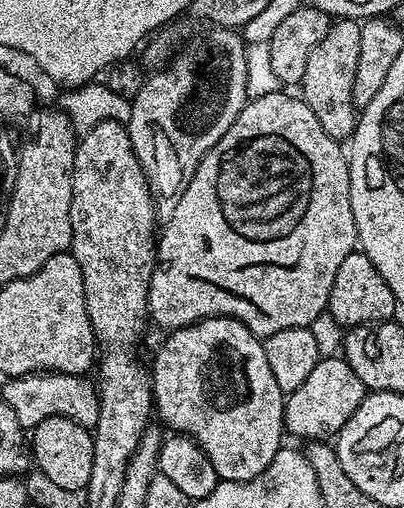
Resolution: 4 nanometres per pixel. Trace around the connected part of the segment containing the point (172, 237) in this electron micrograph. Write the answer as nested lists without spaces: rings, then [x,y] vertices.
[[[281,89],[276,92],[267,93],[265,96],[249,98],[243,109],[238,113],[238,117],[234,121],[234,125],[230,125],[230,129],[226,129],[226,133],[219,141],[204,154],[202,161],[196,166],[196,172],[192,175],[190,185],[186,185],[186,193],[182,193],[182,197],[178,201],[178,205],[174,205],[174,213],[167,216],[165,225],[158,235],[156,245],[156,267],[152,271],[150,277],[150,285],[148,286],[148,314],[153,324],[157,323],[160,327],[165,327],[165,332],[171,333],[179,330],[180,327],[189,327],[192,323],[199,322],[200,319],[214,319],[219,315],[225,315],[231,319],[241,319],[246,325],[246,329],[253,331],[255,335],[267,337],[274,333],[279,333],[281,329],[294,329],[295,327],[310,327],[319,314],[327,312],[328,298],[330,297],[330,289],[334,289],[334,277],[338,274],[338,268],[342,265],[342,261],[346,261],[346,257],[350,257],[352,251],[357,250],[358,240],[356,237],[356,226],[354,225],[354,209],[350,209],[350,173],[348,172],[348,156],[345,148],[334,138],[330,137],[330,133],[326,133],[326,129],[322,129],[322,124],[318,122],[318,117],[314,117],[310,105],[304,103],[303,98],[287,95],[287,90]]]

